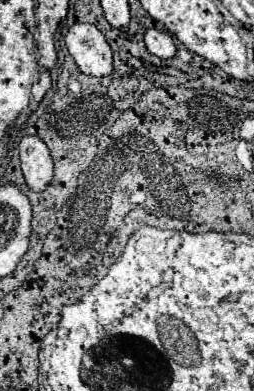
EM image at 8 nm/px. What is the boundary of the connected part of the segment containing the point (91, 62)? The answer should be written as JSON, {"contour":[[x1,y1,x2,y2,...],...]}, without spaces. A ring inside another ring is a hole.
{"contour":[[75,23,65,37,65,45,85,75,105,77,111,73,113,51,93,23]]}

